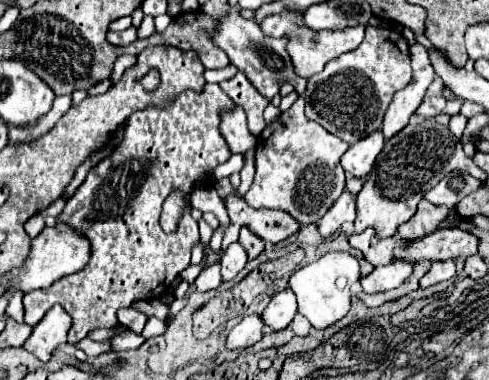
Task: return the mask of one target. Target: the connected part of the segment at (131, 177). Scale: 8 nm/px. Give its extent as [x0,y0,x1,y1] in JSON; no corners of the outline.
[24,73,270,343]

